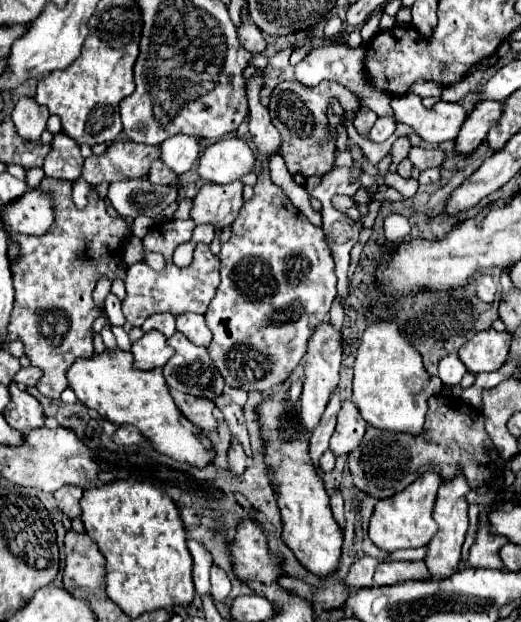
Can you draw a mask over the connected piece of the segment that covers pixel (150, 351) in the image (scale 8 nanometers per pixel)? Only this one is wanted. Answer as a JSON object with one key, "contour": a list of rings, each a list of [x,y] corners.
{"contour":[[[150,331],[136,343],[132,343],[132,355],[134,355],[134,367],[136,369],[156,369],[164,367],[164,363],[174,355],[172,347],[166,343],[166,337],[160,335],[160,331]]]}

